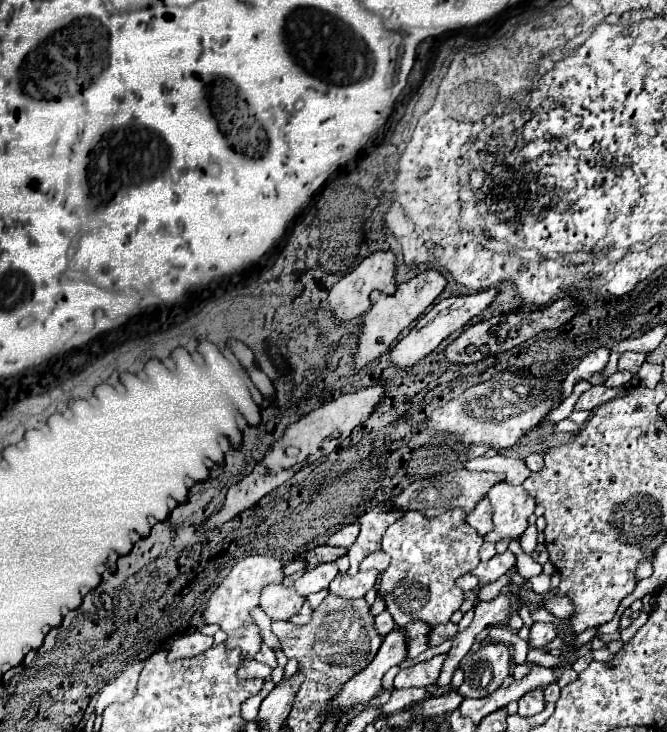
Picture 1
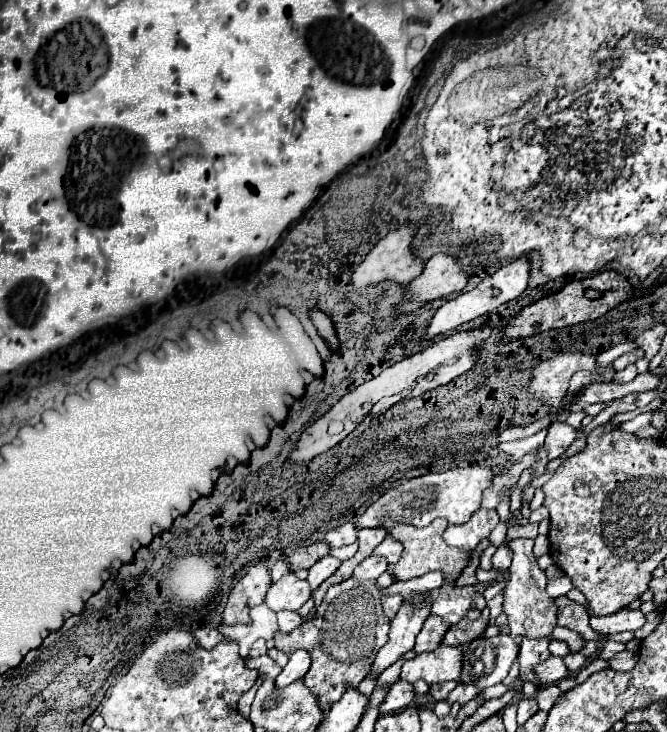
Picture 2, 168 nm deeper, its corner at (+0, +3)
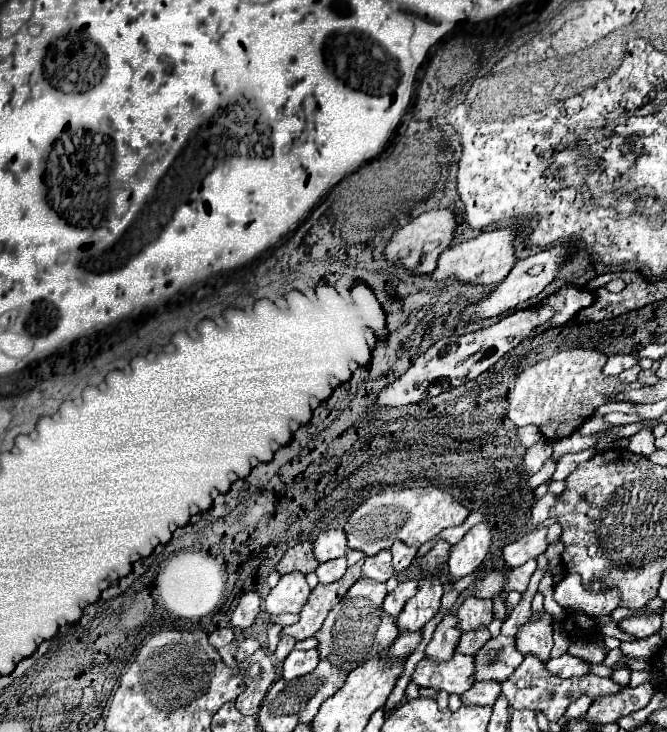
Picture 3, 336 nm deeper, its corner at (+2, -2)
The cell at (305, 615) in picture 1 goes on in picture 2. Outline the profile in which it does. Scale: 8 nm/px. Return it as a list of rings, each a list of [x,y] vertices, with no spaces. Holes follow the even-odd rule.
[[[279,611],[279,631],[281,633],[291,633],[295,627],[299,627],[303,623],[303,619],[295,613],[295,611]]]

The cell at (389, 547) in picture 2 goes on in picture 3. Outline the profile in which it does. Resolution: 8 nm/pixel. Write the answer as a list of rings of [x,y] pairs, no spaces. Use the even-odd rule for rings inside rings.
[[[395,542],[391,546],[391,554],[393,554],[393,568],[395,568],[395,572],[401,572],[413,562],[413,558],[417,554],[417,548],[411,548],[411,546],[403,544],[403,542]]]

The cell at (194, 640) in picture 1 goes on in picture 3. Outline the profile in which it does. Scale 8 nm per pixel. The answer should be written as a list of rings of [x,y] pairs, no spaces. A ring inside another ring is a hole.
[[[219,628],[209,634],[209,644],[215,648],[223,648],[233,640],[233,630],[231,628]]]

